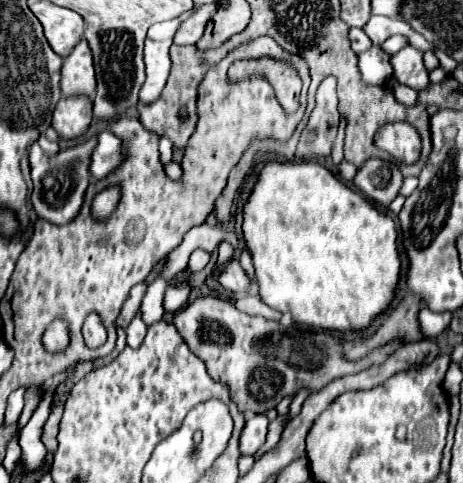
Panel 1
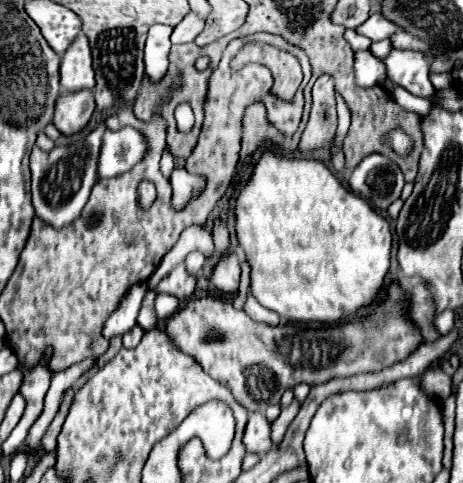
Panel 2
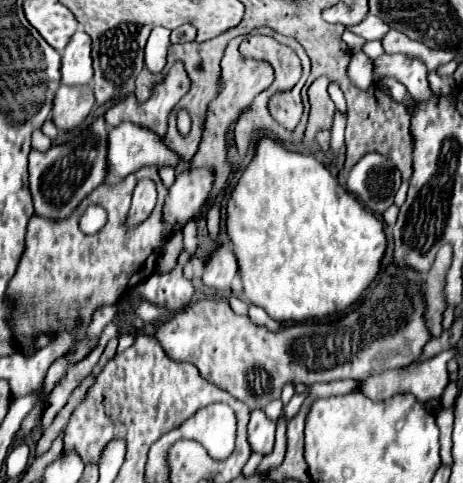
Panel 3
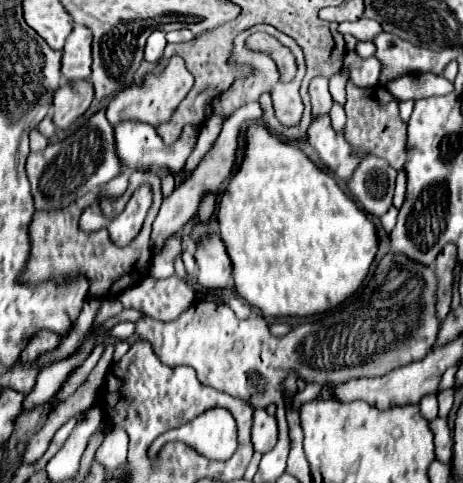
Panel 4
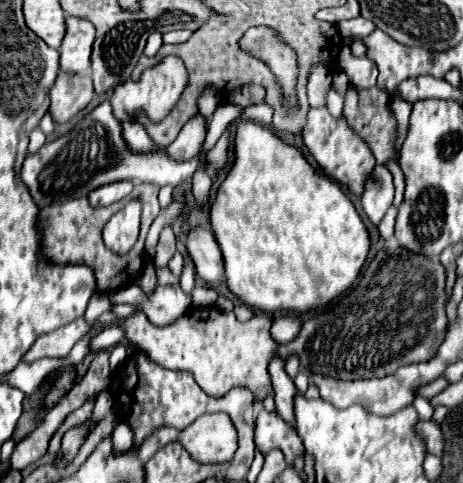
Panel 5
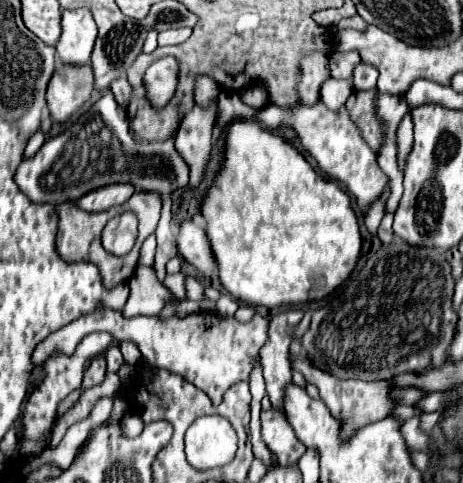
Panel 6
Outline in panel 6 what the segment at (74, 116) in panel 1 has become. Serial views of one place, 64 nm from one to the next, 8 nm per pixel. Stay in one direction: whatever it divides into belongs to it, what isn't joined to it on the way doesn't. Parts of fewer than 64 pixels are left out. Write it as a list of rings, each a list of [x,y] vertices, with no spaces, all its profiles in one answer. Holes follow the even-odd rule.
[[[58,64],[46,92],[50,116],[54,122],[66,122],[92,94],[92,68],[72,68]]]

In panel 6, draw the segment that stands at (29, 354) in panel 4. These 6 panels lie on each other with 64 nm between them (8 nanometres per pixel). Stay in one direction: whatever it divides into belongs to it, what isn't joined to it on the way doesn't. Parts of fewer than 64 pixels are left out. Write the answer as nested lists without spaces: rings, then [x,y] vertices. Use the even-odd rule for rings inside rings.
[[[104,308],[84,314],[72,324],[60,328],[58,332],[52,332],[52,336],[42,340],[32,352],[32,364],[42,364],[48,360],[48,356],[54,354],[72,354],[78,342],[92,332],[110,332],[116,340],[136,342],[146,362],[156,364],[156,368],[164,368],[168,372],[184,376],[188,382],[204,390],[214,404],[218,404],[232,384],[242,380],[248,382],[252,362],[260,360],[260,348],[268,340],[268,318],[256,314],[250,322],[242,324],[234,316],[226,318],[214,312],[200,312],[186,318],[174,316],[172,320],[168,320],[168,324],[160,324],[156,316],[124,318],[120,312]]]

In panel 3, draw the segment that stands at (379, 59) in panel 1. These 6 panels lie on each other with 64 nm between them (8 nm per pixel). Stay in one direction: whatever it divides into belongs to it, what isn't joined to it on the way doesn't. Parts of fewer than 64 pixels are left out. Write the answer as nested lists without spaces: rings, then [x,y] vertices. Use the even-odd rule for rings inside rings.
[[[356,52],[356,54],[352,54],[348,74],[350,74],[350,80],[358,88],[366,90],[368,86],[374,84],[374,62],[364,52]]]

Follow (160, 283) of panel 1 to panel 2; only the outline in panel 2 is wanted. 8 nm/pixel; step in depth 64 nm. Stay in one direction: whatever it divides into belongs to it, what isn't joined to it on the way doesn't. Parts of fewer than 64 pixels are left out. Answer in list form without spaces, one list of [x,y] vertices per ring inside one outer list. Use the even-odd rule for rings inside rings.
[[[147,291],[137,317],[137,324],[143,330],[148,331],[157,324],[157,316],[154,310],[154,302],[157,295],[153,291]]]

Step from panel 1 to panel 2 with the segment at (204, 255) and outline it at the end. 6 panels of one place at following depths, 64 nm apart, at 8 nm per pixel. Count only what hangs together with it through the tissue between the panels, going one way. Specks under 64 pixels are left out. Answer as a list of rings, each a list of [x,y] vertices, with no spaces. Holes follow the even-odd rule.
[[[197,251],[191,252],[185,260],[186,270],[191,275],[196,275],[204,265],[206,257]]]

